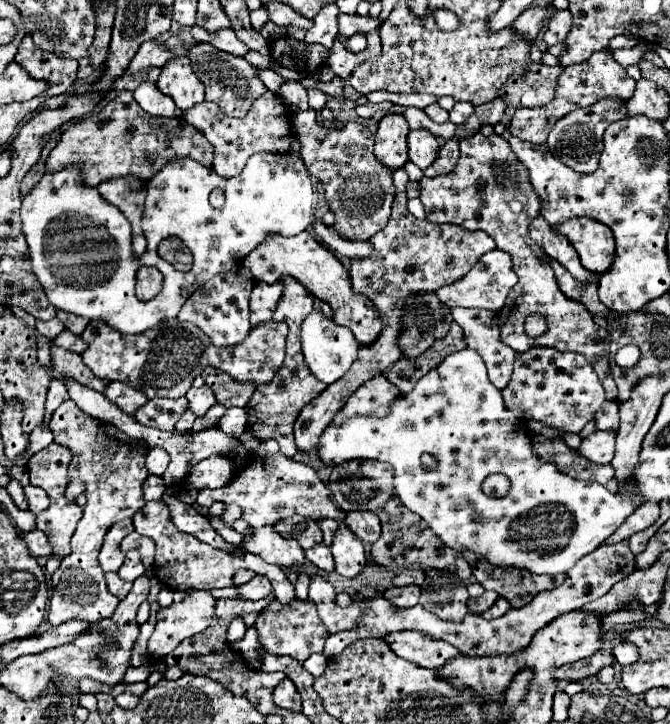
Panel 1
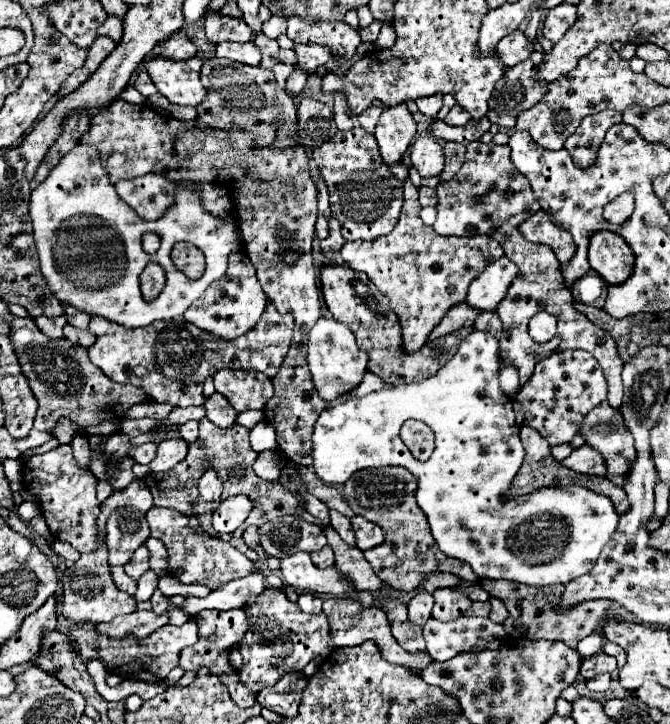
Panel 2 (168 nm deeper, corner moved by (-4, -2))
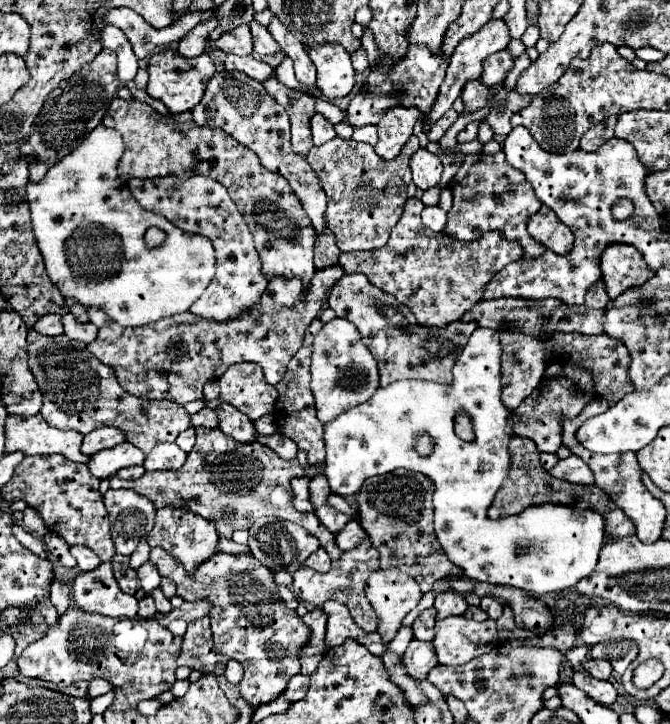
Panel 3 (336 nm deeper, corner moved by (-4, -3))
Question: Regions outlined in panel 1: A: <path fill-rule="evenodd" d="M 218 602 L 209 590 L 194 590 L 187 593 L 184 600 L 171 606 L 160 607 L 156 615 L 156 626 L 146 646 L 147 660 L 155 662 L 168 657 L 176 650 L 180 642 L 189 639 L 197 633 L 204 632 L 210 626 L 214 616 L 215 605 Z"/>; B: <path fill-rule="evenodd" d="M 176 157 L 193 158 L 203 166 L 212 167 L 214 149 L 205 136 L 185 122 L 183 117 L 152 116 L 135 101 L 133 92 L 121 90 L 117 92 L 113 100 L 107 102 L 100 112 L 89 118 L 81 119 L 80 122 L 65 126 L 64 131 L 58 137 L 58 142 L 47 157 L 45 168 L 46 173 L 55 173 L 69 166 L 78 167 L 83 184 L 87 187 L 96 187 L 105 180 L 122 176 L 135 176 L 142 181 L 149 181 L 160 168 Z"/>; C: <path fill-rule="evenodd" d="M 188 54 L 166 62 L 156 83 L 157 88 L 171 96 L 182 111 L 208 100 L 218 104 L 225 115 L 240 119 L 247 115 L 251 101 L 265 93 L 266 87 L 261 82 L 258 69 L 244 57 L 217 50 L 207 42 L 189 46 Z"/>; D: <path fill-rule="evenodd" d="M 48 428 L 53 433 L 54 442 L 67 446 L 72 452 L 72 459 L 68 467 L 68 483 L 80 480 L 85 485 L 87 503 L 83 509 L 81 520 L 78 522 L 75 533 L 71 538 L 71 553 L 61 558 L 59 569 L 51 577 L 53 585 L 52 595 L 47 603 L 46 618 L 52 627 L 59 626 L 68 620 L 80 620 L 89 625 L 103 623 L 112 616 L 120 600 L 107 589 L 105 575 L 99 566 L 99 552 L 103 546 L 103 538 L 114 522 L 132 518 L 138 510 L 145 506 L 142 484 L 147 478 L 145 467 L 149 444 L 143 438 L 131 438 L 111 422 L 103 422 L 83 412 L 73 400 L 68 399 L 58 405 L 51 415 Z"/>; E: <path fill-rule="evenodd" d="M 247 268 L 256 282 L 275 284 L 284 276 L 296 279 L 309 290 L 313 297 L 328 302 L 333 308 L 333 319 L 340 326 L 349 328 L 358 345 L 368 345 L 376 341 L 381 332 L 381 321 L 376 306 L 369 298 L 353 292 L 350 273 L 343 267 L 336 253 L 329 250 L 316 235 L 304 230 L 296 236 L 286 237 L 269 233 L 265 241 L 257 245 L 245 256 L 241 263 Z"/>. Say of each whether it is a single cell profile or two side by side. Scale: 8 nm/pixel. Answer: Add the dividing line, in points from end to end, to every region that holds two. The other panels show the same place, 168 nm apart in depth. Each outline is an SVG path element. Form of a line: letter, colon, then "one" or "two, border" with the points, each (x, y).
A: one
B: one
C: two, border (188, 56), (192, 71), (204, 87), (204, 99)
D: one
E: one

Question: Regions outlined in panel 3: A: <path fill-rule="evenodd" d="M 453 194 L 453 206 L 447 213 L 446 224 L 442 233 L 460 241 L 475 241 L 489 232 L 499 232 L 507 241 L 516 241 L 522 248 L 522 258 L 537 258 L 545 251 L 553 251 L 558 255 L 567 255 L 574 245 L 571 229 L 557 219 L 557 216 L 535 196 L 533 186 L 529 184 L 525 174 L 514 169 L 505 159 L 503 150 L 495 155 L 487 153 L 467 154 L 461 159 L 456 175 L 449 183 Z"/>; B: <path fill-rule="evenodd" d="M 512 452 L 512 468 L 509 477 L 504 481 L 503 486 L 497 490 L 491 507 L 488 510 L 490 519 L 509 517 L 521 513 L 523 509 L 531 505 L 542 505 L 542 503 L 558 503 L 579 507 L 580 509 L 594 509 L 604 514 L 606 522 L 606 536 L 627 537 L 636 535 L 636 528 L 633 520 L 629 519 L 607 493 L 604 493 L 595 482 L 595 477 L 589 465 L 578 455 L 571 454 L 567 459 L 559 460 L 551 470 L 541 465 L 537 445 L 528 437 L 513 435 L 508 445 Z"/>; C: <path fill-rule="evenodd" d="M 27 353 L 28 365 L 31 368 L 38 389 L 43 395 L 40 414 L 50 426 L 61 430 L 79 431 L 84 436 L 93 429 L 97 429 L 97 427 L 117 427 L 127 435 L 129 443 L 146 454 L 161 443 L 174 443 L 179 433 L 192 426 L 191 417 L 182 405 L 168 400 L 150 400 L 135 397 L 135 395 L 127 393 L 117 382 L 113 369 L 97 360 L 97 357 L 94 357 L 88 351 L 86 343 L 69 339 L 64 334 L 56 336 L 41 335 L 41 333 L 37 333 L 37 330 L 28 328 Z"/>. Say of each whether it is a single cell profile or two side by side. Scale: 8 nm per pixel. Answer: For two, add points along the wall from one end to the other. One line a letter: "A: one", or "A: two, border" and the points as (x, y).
A: two, border (542, 204), (528, 219), (526, 230), (547, 249)
B: two, border (550, 470), (554, 476), (570, 482), (593, 484)
C: one

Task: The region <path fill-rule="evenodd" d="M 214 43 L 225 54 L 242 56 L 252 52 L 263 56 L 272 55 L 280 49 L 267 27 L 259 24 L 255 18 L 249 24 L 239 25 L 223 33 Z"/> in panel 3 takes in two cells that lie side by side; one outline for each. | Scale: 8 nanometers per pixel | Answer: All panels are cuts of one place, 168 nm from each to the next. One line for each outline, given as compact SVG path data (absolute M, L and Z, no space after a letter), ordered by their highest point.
M255 18L248 25L252 34L253 52L264 56L275 54L280 49L267 27L259 24Z
M248 24L239 25L235 29L223 33L214 43L225 54L244 56L253 52L252 34Z

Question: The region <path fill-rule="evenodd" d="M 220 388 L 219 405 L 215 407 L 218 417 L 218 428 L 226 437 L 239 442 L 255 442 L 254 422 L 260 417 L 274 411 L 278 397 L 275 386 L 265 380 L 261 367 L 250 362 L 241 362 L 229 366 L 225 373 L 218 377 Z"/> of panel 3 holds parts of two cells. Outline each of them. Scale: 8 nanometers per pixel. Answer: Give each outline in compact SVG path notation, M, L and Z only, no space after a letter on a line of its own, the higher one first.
M236 363L229 366L217 381L221 387L220 401L245 413L249 420L255 422L274 411L277 390L265 380L259 365Z
M224 402L214 410L218 417L218 428L226 437L239 442L255 442L254 421L249 420L245 413Z

